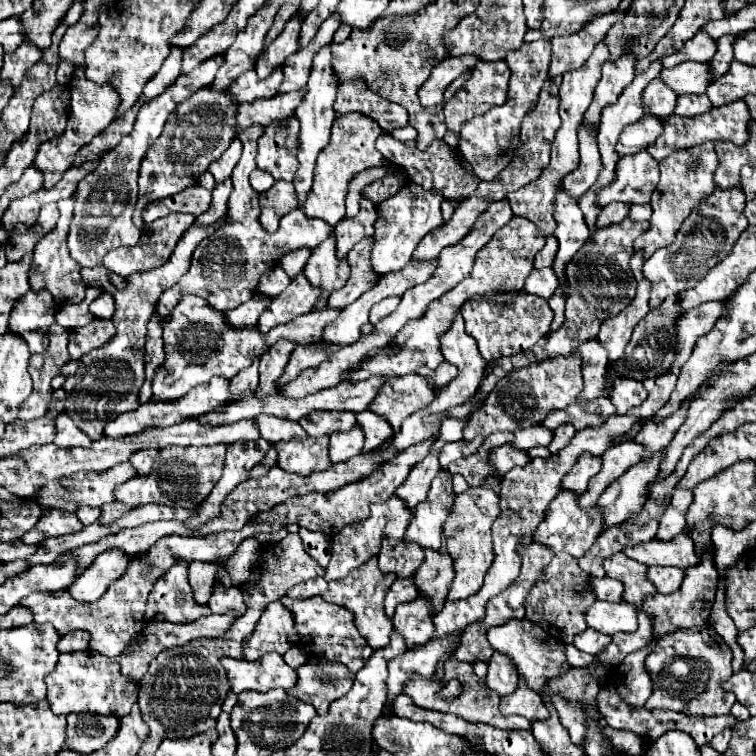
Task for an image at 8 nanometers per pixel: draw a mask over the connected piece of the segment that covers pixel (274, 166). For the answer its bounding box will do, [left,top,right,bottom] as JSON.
[258,117,300,181]

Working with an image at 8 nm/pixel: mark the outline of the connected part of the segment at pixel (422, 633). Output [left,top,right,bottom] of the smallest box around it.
[392,595,434,649]

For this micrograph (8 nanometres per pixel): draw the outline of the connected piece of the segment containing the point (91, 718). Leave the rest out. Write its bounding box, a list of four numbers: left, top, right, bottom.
[66,713,120,753]

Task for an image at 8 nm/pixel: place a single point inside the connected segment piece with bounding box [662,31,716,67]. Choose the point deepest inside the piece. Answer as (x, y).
(701, 48)

